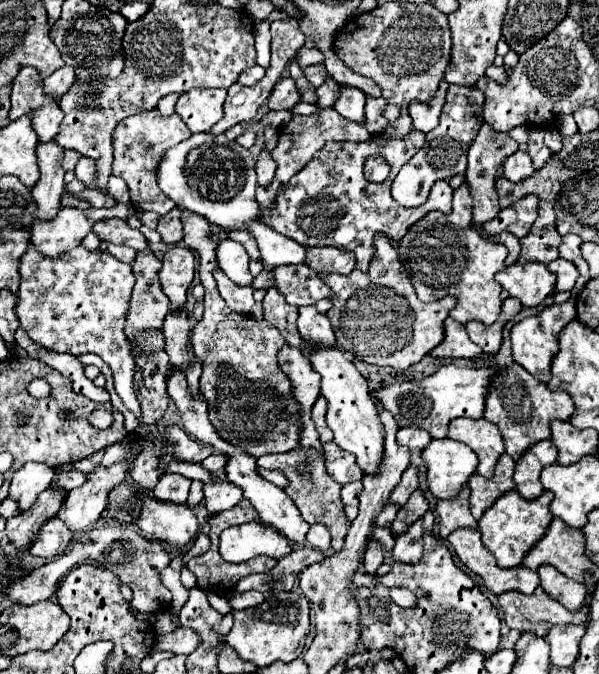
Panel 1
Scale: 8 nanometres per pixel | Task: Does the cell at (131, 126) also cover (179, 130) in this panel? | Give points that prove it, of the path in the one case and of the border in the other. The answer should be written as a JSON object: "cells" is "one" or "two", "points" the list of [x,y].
{"cells":"one","points":[[155,126]]}

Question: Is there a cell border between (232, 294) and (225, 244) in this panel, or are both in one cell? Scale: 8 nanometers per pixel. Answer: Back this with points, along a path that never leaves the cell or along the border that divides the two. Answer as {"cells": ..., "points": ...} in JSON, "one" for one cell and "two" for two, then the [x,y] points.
{"cells":"two","points":[[219,266],[220,269],[222,269],[222,271],[224,271],[224,273],[232,281],[234,281],[234,283],[236,283],[236,285],[252,286]]}

